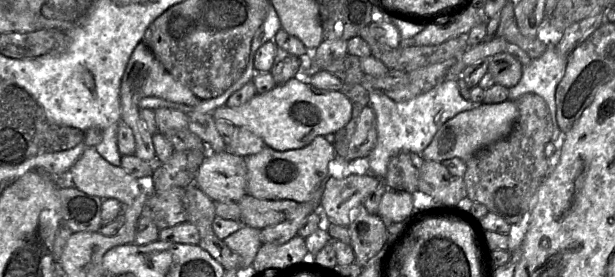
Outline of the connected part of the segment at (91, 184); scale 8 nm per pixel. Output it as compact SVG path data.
M87 147L69 169L73 185L83 192L101 199L114 198L129 206L148 185L148 180L138 180L121 166L114 166L95 149Z

